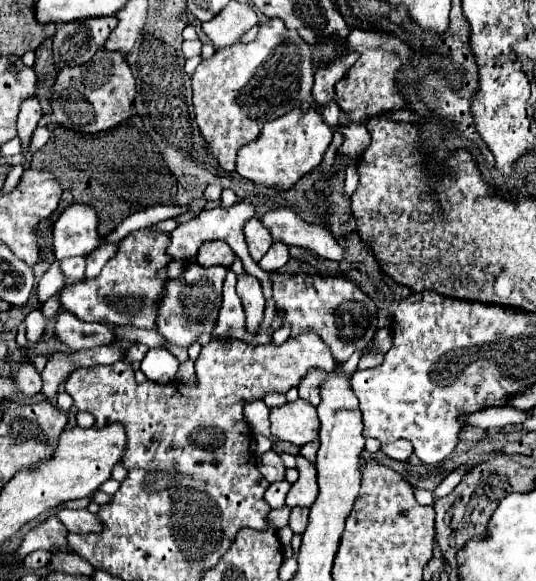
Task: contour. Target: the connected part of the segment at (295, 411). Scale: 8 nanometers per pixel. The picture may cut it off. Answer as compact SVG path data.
M297 399L281 407L269 409L271 417L271 435L293 445L305 445L315 441L319 431L317 411L309 401Z

